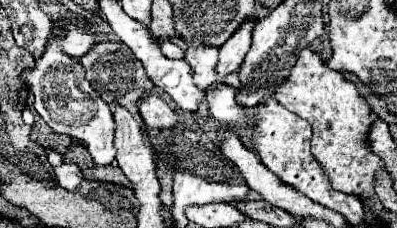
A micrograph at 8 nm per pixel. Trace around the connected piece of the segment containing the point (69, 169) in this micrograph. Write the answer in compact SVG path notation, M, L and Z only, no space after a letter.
M62 164L58 168L54 168L56 176L58 176L58 182L62 188L66 190L72 190L78 188L78 184L82 184L84 176L82 176L82 170L76 166L76 164Z

